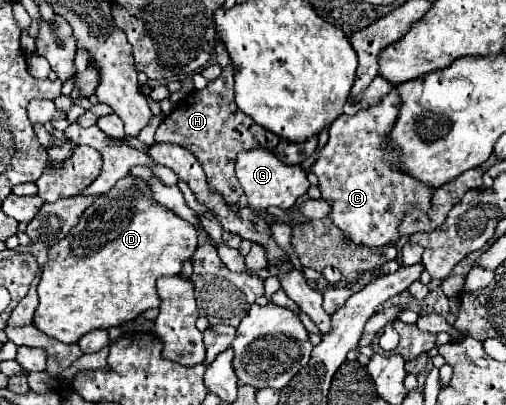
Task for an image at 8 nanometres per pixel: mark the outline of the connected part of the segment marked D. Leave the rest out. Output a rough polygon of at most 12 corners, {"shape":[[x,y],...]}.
{"shape":[[126,174],[48,250],[38,330],[160,306],[196,228]]}

